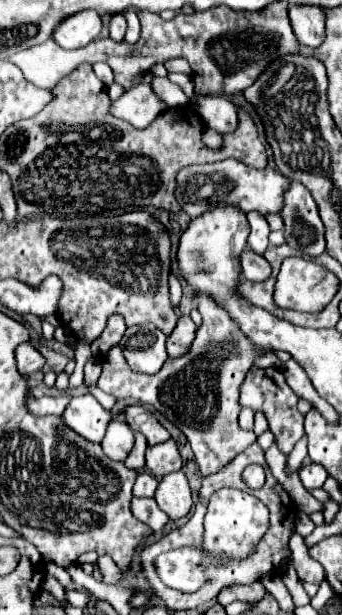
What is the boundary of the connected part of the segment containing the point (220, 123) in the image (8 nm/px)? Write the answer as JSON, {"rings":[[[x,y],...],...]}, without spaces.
{"rings":[[[195,94],[191,102],[197,104],[197,112],[207,124],[217,132],[233,132],[237,128],[237,108],[225,96],[199,96]]]}

